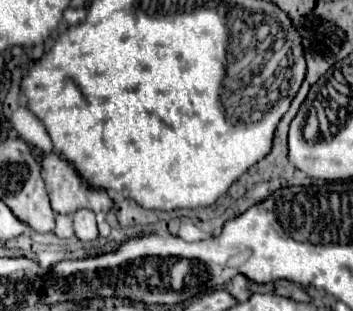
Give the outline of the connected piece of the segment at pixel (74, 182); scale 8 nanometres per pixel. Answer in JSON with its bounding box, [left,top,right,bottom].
[42,153,114,213]

